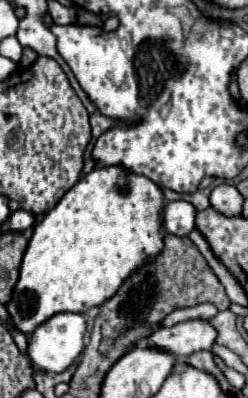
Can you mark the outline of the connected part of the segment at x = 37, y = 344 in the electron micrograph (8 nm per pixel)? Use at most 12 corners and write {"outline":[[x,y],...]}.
{"outline":[[56,314],[30,334],[36,370],[64,372],[84,350],[84,314]]}

